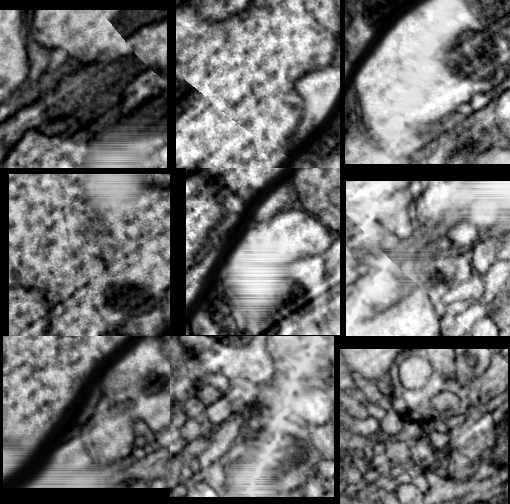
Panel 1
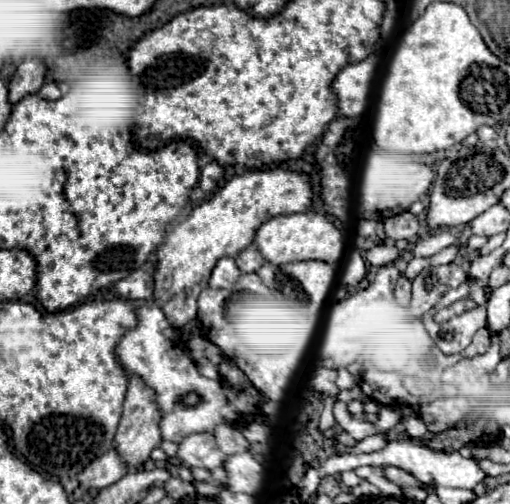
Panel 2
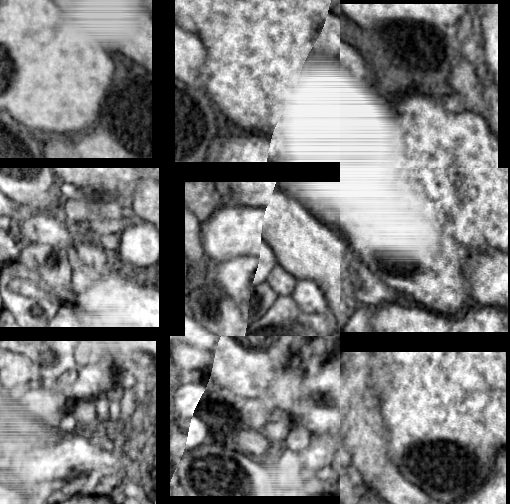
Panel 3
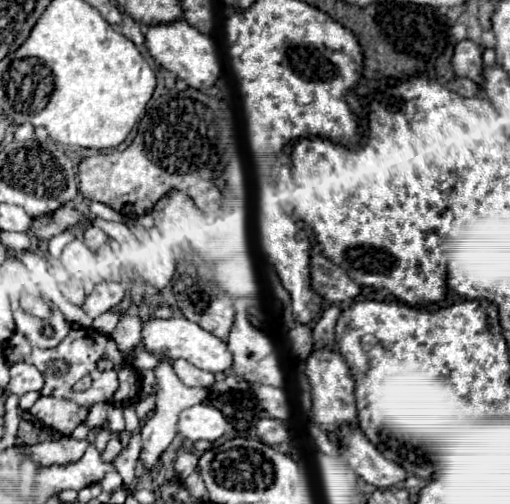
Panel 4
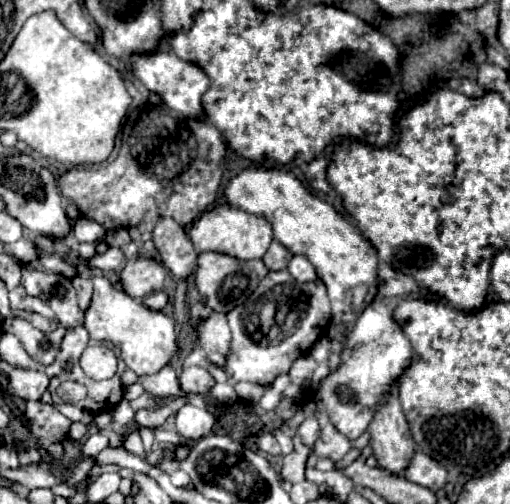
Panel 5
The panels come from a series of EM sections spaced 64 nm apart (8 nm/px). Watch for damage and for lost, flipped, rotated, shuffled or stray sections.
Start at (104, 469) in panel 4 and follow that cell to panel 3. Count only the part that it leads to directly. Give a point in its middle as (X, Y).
(60, 463)

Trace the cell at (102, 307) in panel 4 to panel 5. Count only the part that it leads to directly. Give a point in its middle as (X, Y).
(83, 287)

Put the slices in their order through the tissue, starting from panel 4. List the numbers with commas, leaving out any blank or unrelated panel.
4, 3, 2, 5, 1

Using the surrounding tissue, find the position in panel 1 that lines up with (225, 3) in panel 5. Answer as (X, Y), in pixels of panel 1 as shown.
(280, 4)

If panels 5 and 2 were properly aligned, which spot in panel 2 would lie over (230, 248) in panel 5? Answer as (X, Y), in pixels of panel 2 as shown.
(296, 253)

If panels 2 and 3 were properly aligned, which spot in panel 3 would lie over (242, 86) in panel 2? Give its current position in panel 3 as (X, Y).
(295, 60)

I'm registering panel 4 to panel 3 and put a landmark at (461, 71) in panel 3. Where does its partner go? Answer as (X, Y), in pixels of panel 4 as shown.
(467, 56)

